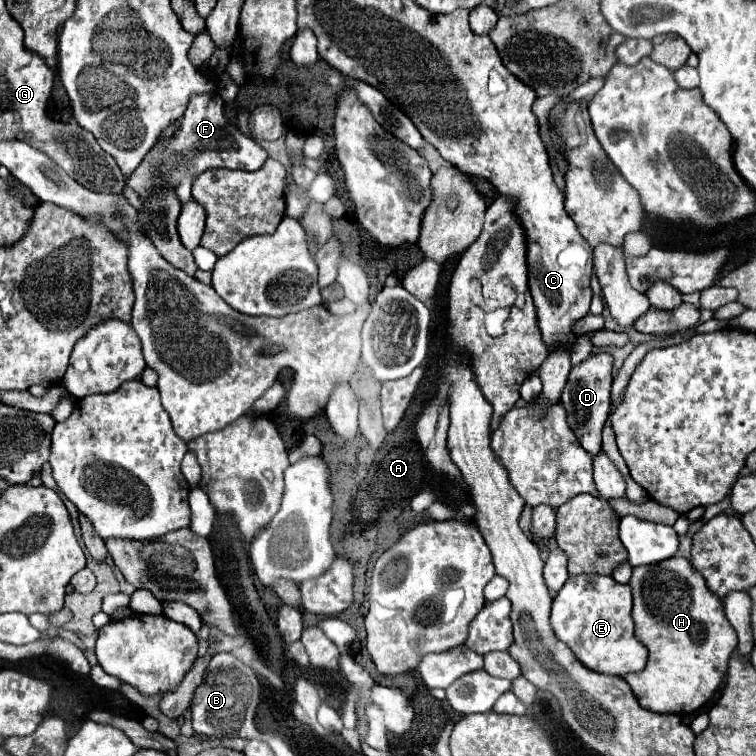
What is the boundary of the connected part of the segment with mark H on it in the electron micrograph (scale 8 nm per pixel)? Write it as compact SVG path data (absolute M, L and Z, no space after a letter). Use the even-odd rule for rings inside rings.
M680 556L634 568L630 588L634 596L632 618L636 624L636 638L648 648L650 654L644 670L626 674L626 682L632 686L634 696L646 710L660 714L684 714L698 710L712 698L712 694L724 680L728 658L738 644L736 630L730 626L730 622L726 622L726 616L722 614L720 598L708 590L706 580L692 568L690 560Z

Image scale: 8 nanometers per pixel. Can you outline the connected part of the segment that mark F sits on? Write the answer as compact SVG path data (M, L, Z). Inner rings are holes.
M196 94L190 98L180 130L170 142L158 142L152 152L142 160L142 166L130 176L126 188L132 188L138 196L150 186L158 186L160 178L166 178L166 186L178 186L188 174L202 174L208 168L234 168L234 170L258 170L268 158L268 152L250 136L244 136L232 122L224 118L224 102L218 94Z

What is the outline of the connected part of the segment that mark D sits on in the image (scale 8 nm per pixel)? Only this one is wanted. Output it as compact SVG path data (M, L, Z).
M596 354L574 366L562 394L566 420L578 438L578 444L594 458L602 450L602 428L610 412L610 386L612 386L612 356Z

